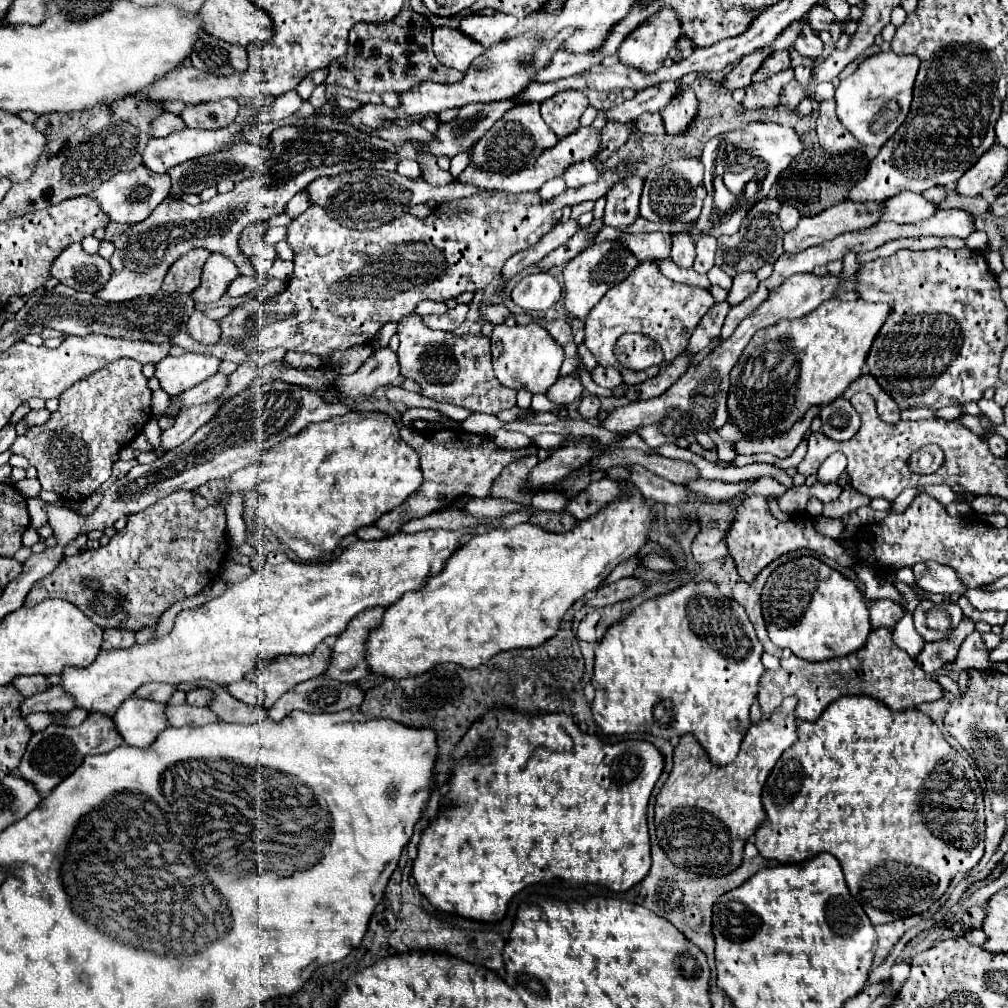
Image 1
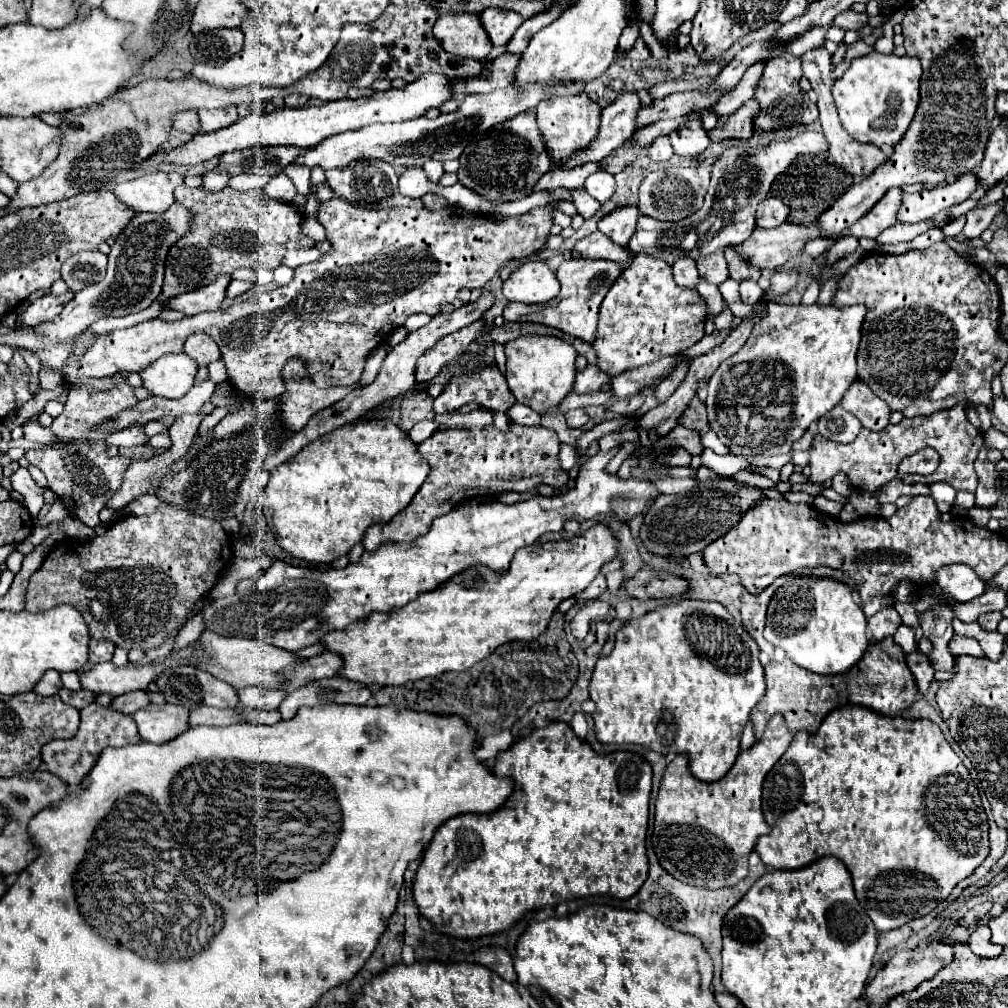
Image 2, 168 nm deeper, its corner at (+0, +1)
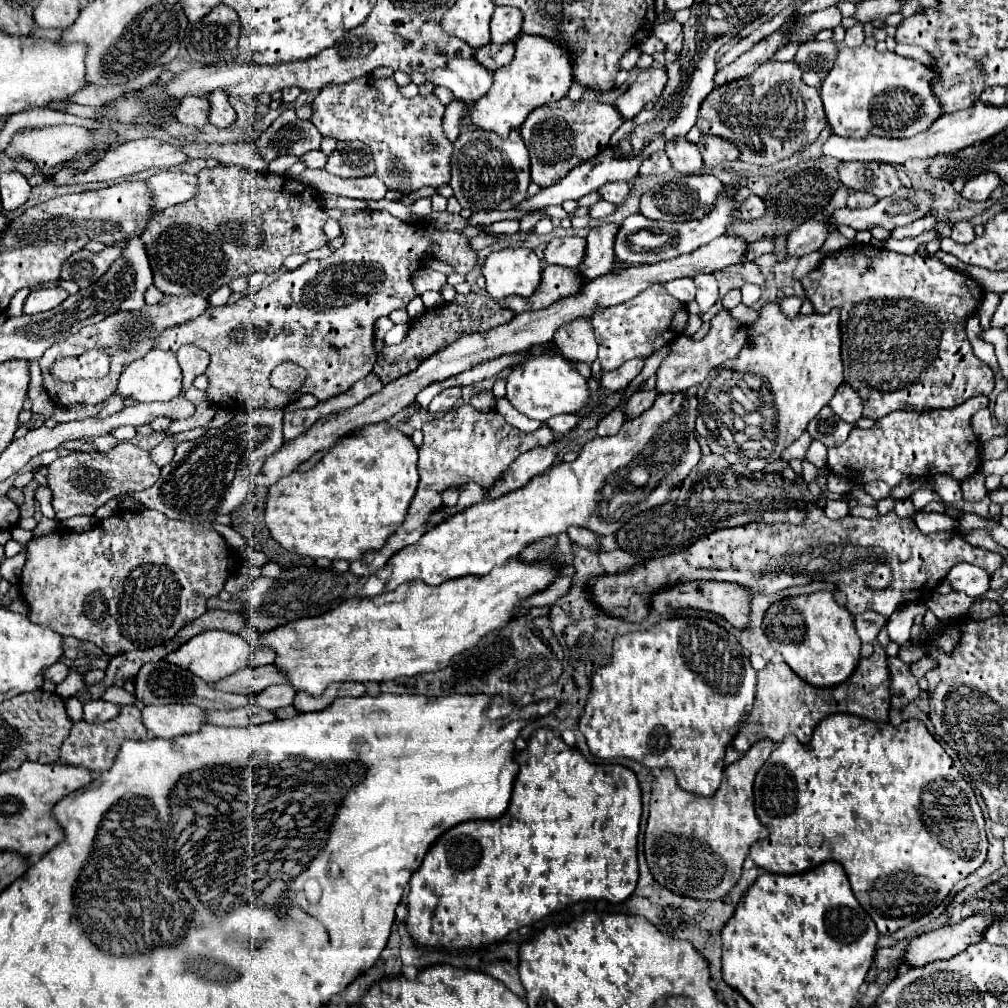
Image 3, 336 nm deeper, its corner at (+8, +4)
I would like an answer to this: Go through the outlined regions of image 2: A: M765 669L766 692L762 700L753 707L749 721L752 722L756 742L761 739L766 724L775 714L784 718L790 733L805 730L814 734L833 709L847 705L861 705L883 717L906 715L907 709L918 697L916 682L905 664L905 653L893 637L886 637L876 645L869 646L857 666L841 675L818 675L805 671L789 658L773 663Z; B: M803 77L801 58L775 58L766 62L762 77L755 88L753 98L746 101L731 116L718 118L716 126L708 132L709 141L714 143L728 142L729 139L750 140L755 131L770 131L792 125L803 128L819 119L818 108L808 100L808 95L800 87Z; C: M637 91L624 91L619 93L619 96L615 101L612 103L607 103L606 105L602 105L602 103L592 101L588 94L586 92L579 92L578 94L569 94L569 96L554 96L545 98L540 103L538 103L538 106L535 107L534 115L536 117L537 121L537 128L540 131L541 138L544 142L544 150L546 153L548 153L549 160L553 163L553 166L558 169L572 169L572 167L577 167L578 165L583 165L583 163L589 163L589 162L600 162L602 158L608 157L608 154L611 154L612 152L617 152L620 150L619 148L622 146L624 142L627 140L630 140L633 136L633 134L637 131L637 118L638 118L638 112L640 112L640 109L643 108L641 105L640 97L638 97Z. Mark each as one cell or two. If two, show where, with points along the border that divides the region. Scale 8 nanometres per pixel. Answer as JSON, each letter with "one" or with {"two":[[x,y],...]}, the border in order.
{"A":"one","B":{"two":[[752,99],[757,104],[757,111],[751,119],[754,131]]},"C":{"two":[[604,105],[600,112],[598,132],[593,141],[556,167]]}}

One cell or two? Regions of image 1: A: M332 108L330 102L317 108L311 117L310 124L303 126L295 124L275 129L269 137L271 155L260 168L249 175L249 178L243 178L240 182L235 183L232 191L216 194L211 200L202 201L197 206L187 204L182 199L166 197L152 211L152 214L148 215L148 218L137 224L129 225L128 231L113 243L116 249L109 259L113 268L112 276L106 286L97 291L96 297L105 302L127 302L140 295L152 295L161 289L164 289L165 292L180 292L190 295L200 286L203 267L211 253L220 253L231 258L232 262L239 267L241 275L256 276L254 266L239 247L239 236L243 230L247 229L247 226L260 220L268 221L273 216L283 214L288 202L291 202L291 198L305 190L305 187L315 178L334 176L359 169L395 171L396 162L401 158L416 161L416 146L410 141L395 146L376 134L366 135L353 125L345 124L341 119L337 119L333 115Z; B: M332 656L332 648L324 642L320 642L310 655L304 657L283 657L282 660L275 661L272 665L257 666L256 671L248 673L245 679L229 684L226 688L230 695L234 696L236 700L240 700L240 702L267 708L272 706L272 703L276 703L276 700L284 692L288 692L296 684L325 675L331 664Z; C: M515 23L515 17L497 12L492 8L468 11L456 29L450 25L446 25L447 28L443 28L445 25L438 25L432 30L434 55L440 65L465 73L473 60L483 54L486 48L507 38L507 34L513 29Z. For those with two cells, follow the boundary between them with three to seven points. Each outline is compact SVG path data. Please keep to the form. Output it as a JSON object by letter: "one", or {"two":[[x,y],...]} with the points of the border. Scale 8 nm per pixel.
{"A":{"two":[[210,253],[205,248],[198,247],[182,254],[167,269],[161,281],[161,288]]},"B":{"two":[[246,678],[254,682],[262,690],[265,706]]},"C":{"two":[[456,29],[464,36],[477,41],[484,49]]}}

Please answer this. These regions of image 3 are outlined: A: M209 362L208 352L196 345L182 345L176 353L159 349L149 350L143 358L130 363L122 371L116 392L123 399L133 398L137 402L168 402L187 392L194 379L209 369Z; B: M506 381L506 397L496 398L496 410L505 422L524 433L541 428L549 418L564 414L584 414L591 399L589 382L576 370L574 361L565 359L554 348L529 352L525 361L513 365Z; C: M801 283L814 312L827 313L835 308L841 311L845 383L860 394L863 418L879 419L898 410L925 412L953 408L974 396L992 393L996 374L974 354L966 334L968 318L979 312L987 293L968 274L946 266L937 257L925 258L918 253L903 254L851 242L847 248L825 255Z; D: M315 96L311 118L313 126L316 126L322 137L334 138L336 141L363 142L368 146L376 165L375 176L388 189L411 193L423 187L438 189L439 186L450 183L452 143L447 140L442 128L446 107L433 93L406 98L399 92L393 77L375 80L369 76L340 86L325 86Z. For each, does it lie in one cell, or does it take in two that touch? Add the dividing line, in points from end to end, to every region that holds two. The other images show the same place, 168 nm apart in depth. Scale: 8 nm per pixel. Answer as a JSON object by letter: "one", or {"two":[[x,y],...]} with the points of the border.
{"A":{"two":[[175,353],[177,364],[181,370],[182,389],[184,391]]},"B":{"two":[[505,398],[519,411],[533,419],[538,419],[542,423]]},"C":"one","D":"one"}

